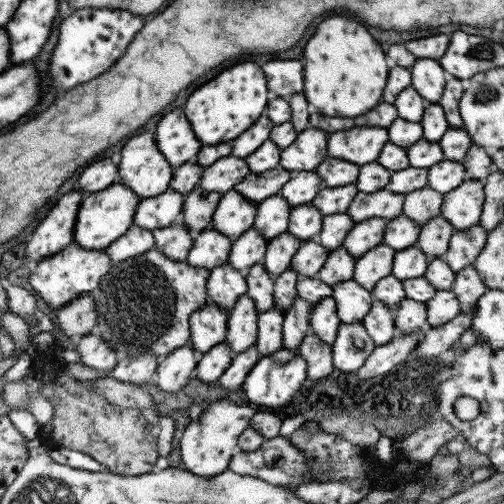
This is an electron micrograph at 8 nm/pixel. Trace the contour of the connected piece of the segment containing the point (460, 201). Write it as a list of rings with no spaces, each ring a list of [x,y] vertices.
[[[465,179],[442,196],[440,215],[454,230],[465,230],[478,224],[484,202],[483,182]]]

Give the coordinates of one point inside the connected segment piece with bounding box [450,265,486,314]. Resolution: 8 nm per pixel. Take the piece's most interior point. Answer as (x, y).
(467, 287)

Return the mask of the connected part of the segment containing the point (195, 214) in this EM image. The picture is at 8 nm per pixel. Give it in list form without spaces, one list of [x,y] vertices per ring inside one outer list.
[[[197,186],[183,197],[181,214],[183,222],[192,234],[196,235],[211,228],[212,215],[220,200],[217,192],[207,192]]]

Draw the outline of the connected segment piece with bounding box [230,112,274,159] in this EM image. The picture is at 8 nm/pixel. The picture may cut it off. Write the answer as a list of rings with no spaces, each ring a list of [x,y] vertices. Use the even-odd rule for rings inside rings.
[[[265,112],[245,132],[231,142],[231,155],[245,159],[252,154],[265,140],[268,140],[269,131],[274,127]]]

